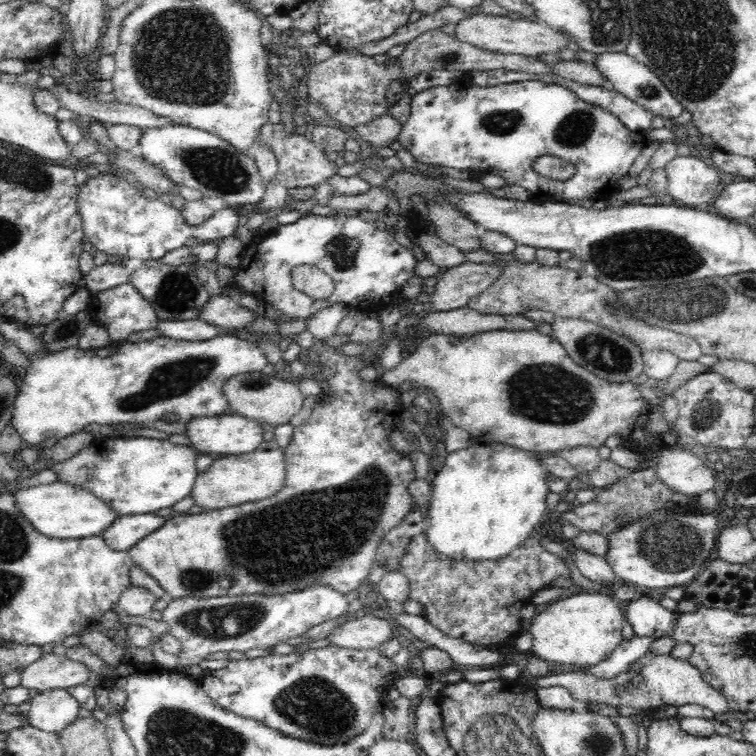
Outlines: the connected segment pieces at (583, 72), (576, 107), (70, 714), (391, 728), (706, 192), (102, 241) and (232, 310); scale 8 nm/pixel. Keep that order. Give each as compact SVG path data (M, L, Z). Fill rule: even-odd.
M561 60L560 62L552 62L550 68L566 80L615 91L615 87L598 71L598 67L594 63L586 63L580 60Z
M524 80L524 82L512 82L512 84L500 84L499 86L476 86L468 82L462 81L453 86L451 85L434 85L431 88L423 89L411 96L411 112L405 124L401 128L400 134L397 136L398 142L403 148L410 152L417 161L424 162L440 168L448 166L448 168L458 168L458 170L469 170L474 178L481 178L486 174L498 174L506 180L506 184L516 184L530 190L530 200L541 201L549 200L554 194L567 198L570 204L595 204L598 205L600 200L612 193L618 191L618 180L628 174L628 169L632 166L635 158L640 154L640 150L646 147L648 140L644 136L644 132L632 131L622 121L614 116L614 113L606 111L595 104L590 104L579 97L576 93L565 86L557 86L556 84L546 84L540 80ZM540 156L558 156L566 162L571 162L576 168L576 173L568 180L560 181L552 179L534 171L532 164L540 158Z
M48 689L29 700L29 724L49 733L60 734L83 715L80 702L68 689Z
M402 695L387 702L384 707L384 724L383 734L385 739L390 740L405 740L410 732L410 708L412 708L412 702L409 698Z
M685 150L664 166L668 184L664 190L678 205L702 208L712 212L712 202L716 198L720 172L704 160L704 155Z
M100 174L100 176L90 177L85 184L79 185L80 198L78 199L78 208L81 211L84 236L96 246L100 252L106 254L123 256L124 258L139 258L140 260L162 258L164 254L184 246L184 243L190 237L195 237L199 242L219 241L227 236L235 235L240 225L240 214L238 211L227 207L214 211L214 214L198 227L188 225L184 221L184 215L171 205L165 204L160 198L154 200L142 195L142 191L138 191L138 186L134 187L124 178L116 177L111 174Z
M212 295L202 309L200 316L203 321L222 329L245 328L252 324L258 313L240 305L239 301L223 295Z

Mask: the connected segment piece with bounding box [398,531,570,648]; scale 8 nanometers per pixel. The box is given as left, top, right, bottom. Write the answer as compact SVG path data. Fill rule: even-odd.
M426 531L413 536L406 551L398 571L408 577L410 581L409 598L422 604L422 616L442 633L484 647L500 648L502 644L510 644L523 632L520 611L524 605L530 603L534 594L546 588L546 585L554 579L559 576L570 577L569 566L558 556L552 556L536 536L526 538L508 556L498 557L495 560L462 560L461 558L454 560L438 553L430 545Z

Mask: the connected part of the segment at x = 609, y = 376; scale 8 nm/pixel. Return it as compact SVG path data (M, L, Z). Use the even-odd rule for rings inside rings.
M554 317L550 325L553 330L552 336L562 344L568 356L572 357L574 362L591 370L596 376L610 382L634 383L643 373L643 352L632 339L586 320Z

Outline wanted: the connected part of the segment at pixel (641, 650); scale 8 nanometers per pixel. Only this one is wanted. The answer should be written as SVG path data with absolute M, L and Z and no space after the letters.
M634 635L629 640L623 640L614 647L610 655L603 661L590 667L590 672L597 677L613 677L619 672L626 671L630 665L639 657L648 652L648 646L656 638L650 636Z

